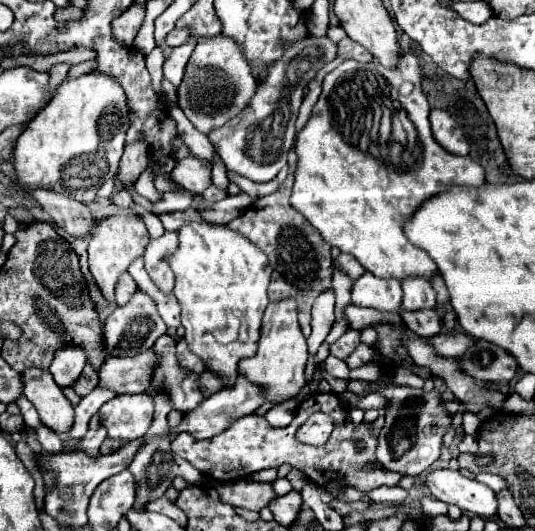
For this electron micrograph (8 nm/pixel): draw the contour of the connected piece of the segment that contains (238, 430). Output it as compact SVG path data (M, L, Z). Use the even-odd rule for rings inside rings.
M334 392L322 394L320 400L316 396L302 400L292 424L288 424L284 428L274 428L268 424L268 420L264 416L252 412L252 414L236 418L224 432L220 432L218 436L214 436L210 440L196 440L192 434L182 432L182 434L178 434L178 440L172 442L172 448L178 456L188 460L202 474L206 474L214 480L220 480L220 482L234 482L238 478L250 476L252 472L266 470L266 468L278 468L282 464L290 464L290 466L298 468L318 486L336 482L336 480L346 480L348 486L356 486L360 490L372 490L378 486L396 486L400 480L400 474L396 474L396 472L362 470L368 462L376 462L374 460L376 438L370 434L368 424L360 424L358 428L352 424L348 412L342 410L342 406L340 406L340 396L336 396ZM316 410L328 412L334 422L334 432L332 432L330 440L320 448L300 444L294 438L298 426L302 426L306 422L306 418Z

